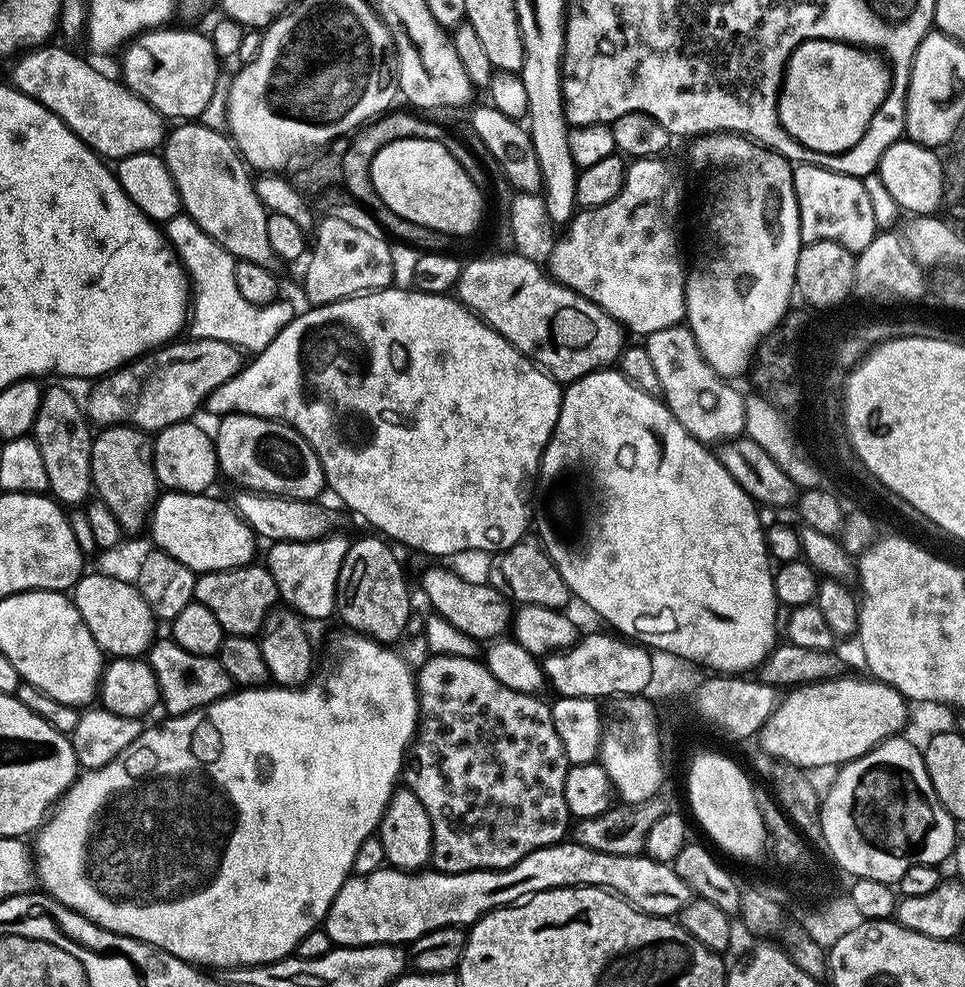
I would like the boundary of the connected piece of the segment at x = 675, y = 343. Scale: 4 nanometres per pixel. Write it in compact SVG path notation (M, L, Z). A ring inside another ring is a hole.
M679 324L666 330L654 331L644 340L647 367L660 383L662 399L678 422L695 440L705 446L716 446L719 440L732 442L745 431L745 397L731 388L725 377L712 369L698 350L691 329Z

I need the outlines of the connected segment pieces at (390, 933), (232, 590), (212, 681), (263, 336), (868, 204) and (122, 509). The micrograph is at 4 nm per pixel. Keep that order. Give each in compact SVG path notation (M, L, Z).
M575 842L551 844L523 856L509 868L480 868L476 872L437 872L420 870L415 874L402 872L391 866L375 868L365 876L351 875L338 890L327 916L322 921L322 931L331 943L346 948L357 948L367 944L411 945L428 932L439 928L471 926L480 917L495 908L507 908L525 898L545 892L551 888L607 888L617 896L623 896L633 908L648 916L675 917L693 899L692 889L678 878L671 863L663 864L647 854L627 856L595 852Z
M249 562L242 568L202 572L196 577L194 600L214 614L227 635L252 636L259 633L269 612L277 607L274 578L263 563L256 563Z
M172 638L157 639L146 653L146 663L151 668L159 692L159 703L164 704L169 717L184 716L187 712L196 712L220 700L233 691L232 679L213 656L199 656L184 650Z
M187 214L167 221L166 238L184 270L191 275L193 300L188 331L193 339L224 341L255 354L265 349L298 315L286 298L263 305L247 302L238 292L235 257L216 240L209 238Z
M797 163L791 176L794 178L794 198L798 202L800 239L804 244L825 240L838 242L854 254L866 250L871 240L877 236L878 225L869 185L861 177L833 172L823 163Z
M126 424L101 427L92 441L92 487L110 514L118 518L125 533L136 532L143 524L145 527L150 509L158 499L152 446L149 433Z

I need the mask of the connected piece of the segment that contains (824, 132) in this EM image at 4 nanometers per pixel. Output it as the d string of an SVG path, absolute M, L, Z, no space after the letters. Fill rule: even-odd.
M807 40L793 50L776 98L778 120L790 139L825 156L847 153L863 139L888 90L887 72L870 56L836 40Z

